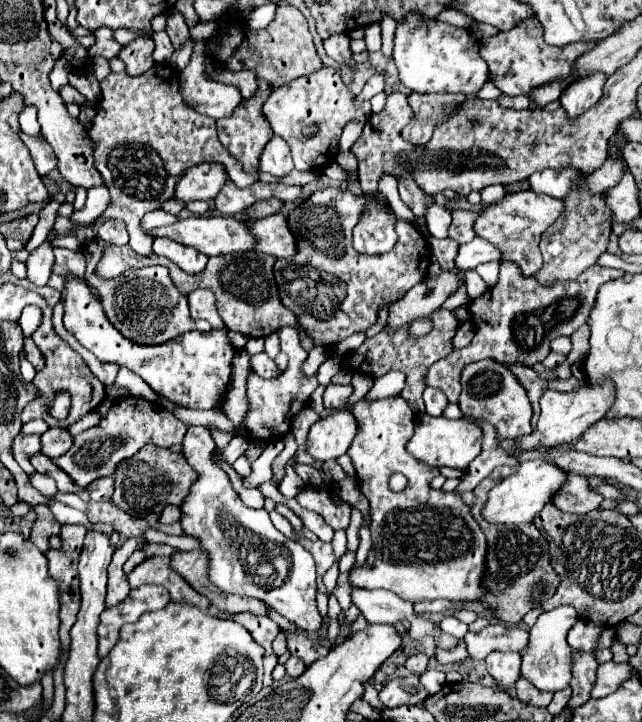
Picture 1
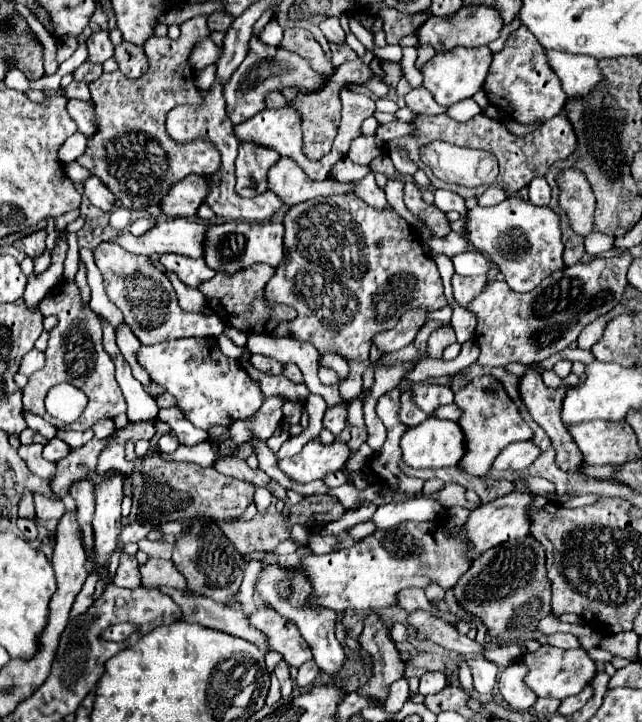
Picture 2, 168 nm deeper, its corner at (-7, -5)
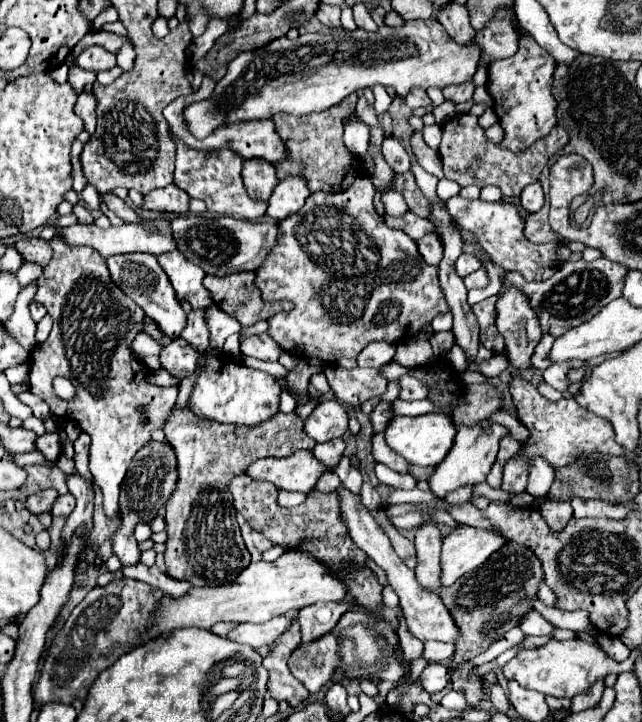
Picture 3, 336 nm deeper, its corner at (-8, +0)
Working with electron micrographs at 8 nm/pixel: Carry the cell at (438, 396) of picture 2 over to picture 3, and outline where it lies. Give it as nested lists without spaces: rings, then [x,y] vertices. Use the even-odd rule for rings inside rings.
[[[404,375],[400,379],[400,399],[402,401],[414,401],[414,399],[428,399],[428,387],[424,385],[422,379],[412,377],[412,375]]]

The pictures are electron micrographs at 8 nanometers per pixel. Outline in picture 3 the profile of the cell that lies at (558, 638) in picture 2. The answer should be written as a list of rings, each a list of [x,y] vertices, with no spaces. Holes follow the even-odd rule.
[[[530,611],[528,615],[524,615],[522,623],[520,623],[520,629],[526,633],[526,635],[552,635],[552,631],[556,629],[552,623],[548,623],[538,611]]]

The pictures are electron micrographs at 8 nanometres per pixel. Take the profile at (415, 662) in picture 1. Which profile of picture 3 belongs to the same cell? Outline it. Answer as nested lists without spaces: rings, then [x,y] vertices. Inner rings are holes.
[[[430,663],[420,675],[420,683],[428,693],[442,691],[448,683],[448,669],[442,663]]]

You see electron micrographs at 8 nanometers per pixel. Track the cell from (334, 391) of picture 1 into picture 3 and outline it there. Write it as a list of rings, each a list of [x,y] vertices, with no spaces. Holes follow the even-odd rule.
[[[324,401],[312,411],[304,423],[304,431],[318,443],[342,437],[348,429],[348,413],[338,401]]]

